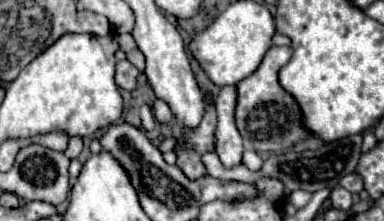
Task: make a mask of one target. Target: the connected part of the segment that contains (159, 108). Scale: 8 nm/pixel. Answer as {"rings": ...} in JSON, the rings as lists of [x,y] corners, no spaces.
{"rings":[[[156,98],[156,100],[154,100],[152,112],[154,112],[154,116],[156,116],[156,120],[158,120],[158,122],[170,122],[170,118],[172,118],[172,112],[170,112],[168,104],[166,104],[164,100],[160,100],[160,98]]]}

